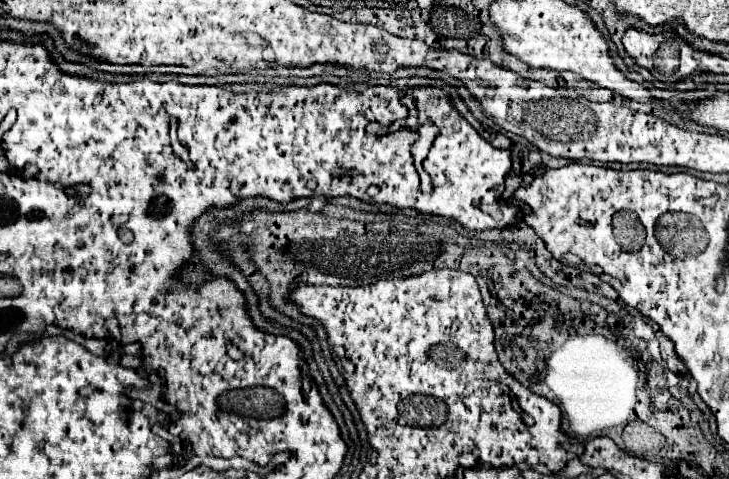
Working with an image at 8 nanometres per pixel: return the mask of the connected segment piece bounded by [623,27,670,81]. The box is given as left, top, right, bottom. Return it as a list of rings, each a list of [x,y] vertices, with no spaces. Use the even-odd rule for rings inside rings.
[[[629,27],[629,29],[625,31],[625,35],[623,35],[623,45],[625,45],[627,53],[629,53],[631,57],[635,57],[637,65],[648,69],[654,78],[659,81],[670,80],[670,77],[659,74],[653,69],[652,55],[655,53],[659,41],[661,41],[661,35],[643,33],[641,29],[635,29],[635,27]]]

